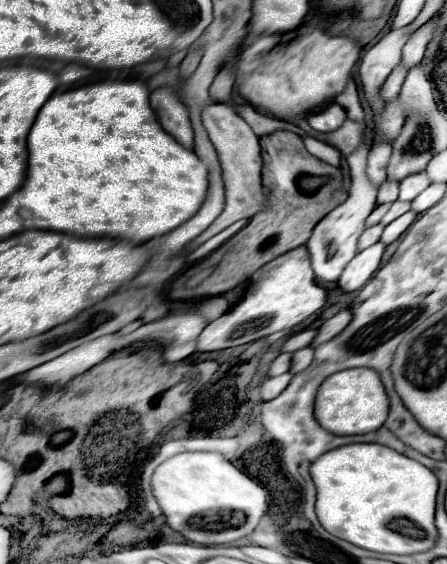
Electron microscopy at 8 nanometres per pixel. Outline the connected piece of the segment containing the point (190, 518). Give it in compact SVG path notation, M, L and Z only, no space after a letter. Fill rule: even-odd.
M178 453L166 459L152 475L152 493L166 523L186 541L200 545L226 545L250 535L272 503L264 485L246 477L220 453ZM240 513L242 521L236 523L234 515Z

